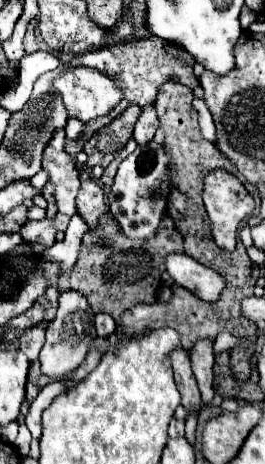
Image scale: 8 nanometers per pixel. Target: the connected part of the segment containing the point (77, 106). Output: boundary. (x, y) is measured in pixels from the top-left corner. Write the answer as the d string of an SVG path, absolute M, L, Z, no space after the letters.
M84 66L56 78L54 88L62 94L68 116L82 122L108 114L124 98L122 88L112 78Z

